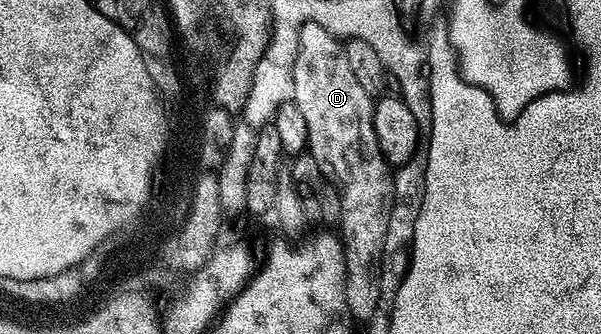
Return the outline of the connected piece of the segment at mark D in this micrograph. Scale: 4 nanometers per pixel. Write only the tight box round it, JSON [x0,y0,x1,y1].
[291,22,394,316]

